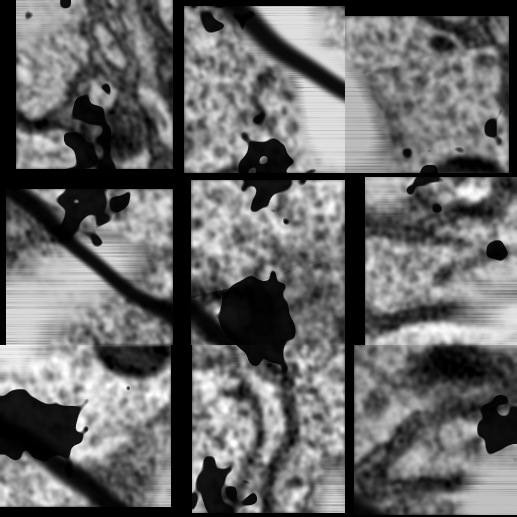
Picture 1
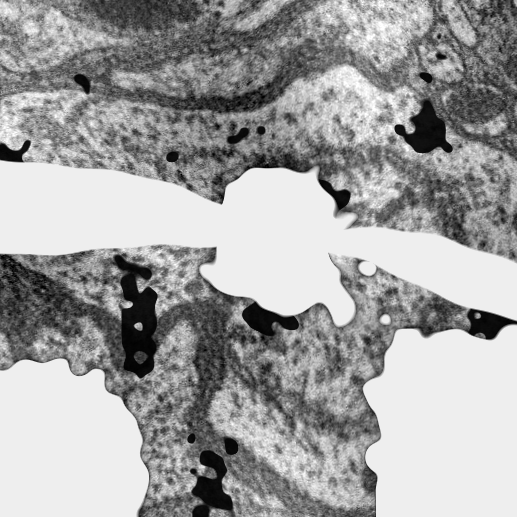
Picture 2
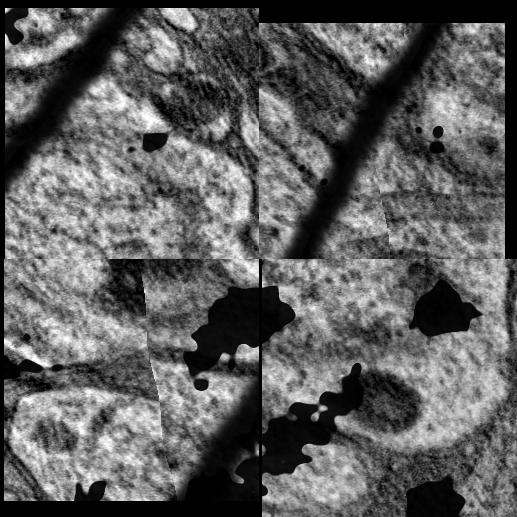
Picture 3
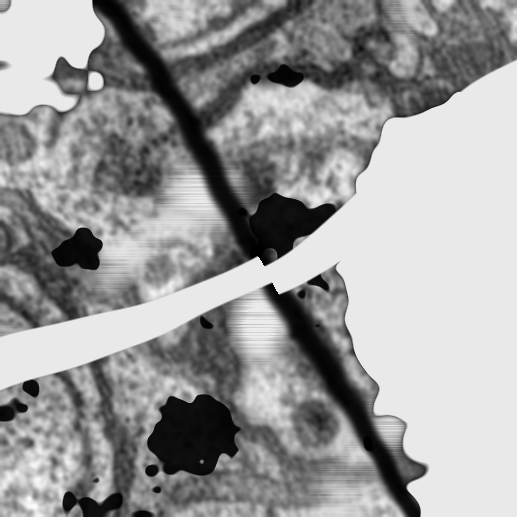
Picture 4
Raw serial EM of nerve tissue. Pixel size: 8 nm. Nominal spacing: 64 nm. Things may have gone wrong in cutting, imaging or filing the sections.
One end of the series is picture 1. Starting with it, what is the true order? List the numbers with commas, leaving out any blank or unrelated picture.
1, 2, 3, 4

